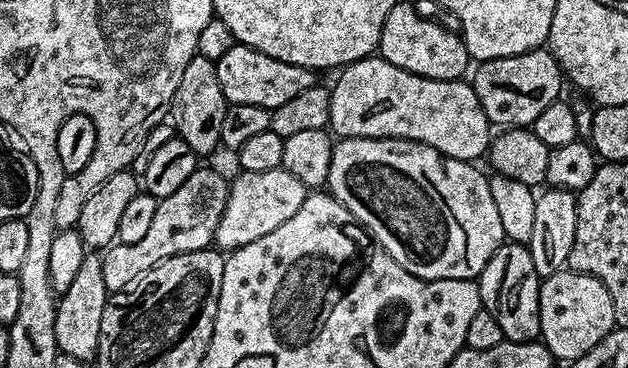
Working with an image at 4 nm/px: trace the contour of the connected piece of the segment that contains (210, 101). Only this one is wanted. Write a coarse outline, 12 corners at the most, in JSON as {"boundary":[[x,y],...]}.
{"boundary":[[195,56],[171,124],[198,155],[221,145],[227,102],[215,62]]}

